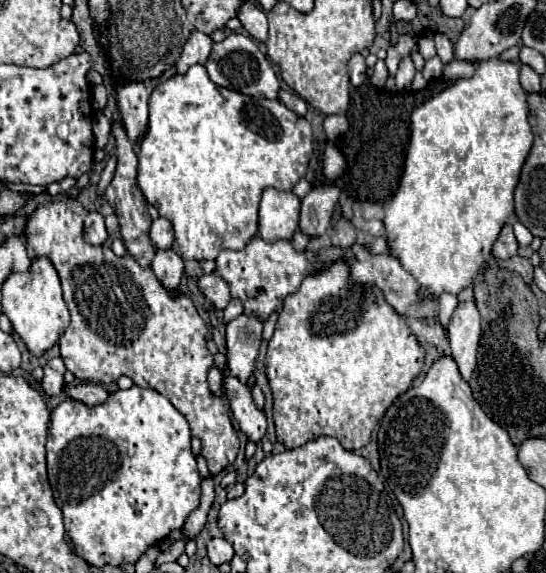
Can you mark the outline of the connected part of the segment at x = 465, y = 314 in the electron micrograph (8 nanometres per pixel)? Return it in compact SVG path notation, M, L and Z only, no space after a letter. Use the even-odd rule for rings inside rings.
M475 301L457 305L447 333L451 343L451 355L459 367L459 373L465 381L469 381L477 365L477 349L481 337L481 317Z

